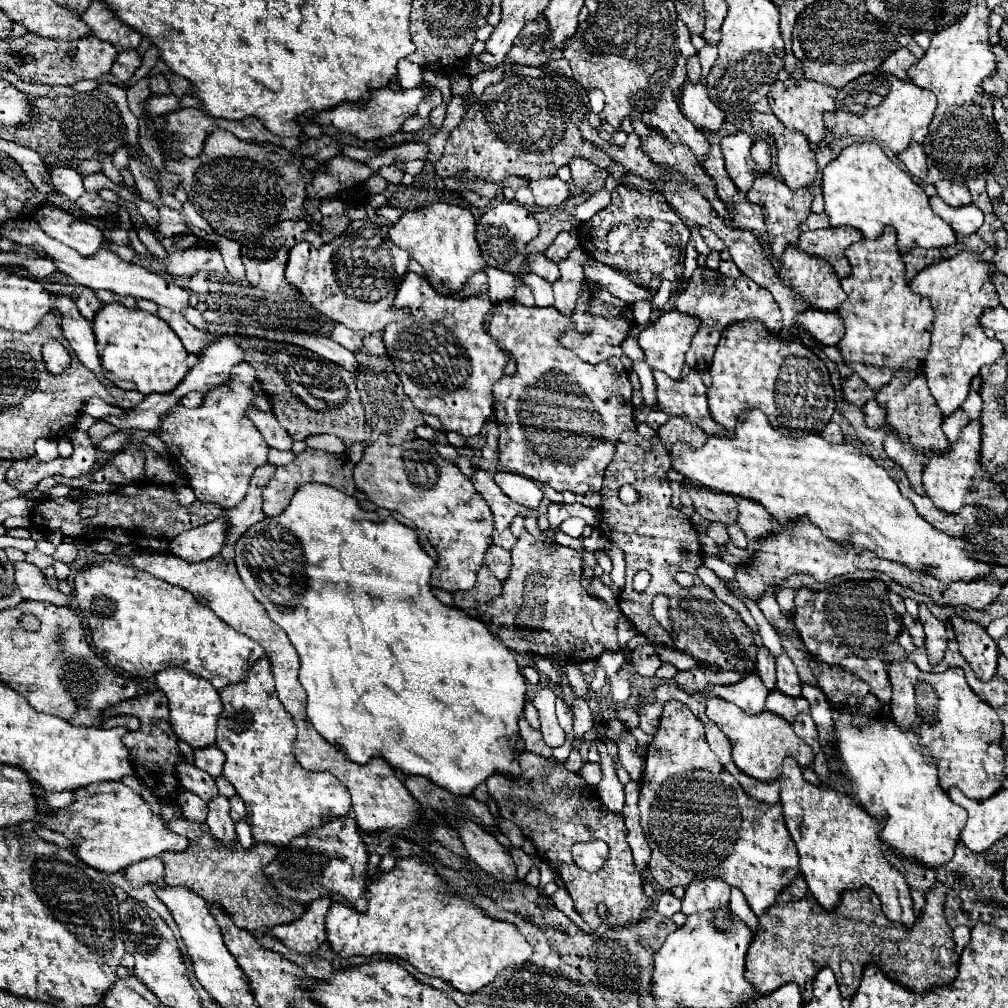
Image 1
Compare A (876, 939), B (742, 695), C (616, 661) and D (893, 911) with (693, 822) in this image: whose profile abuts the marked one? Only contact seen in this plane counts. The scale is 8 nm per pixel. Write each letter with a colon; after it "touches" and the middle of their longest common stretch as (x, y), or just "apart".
A: touches (766, 909)
B: apart
C: apart
D: touches (790, 837)

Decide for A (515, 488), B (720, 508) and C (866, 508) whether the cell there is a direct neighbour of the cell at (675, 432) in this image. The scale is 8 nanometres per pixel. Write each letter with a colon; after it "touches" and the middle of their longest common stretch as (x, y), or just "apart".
A: apart
B: apart
C: touches (689, 445)

